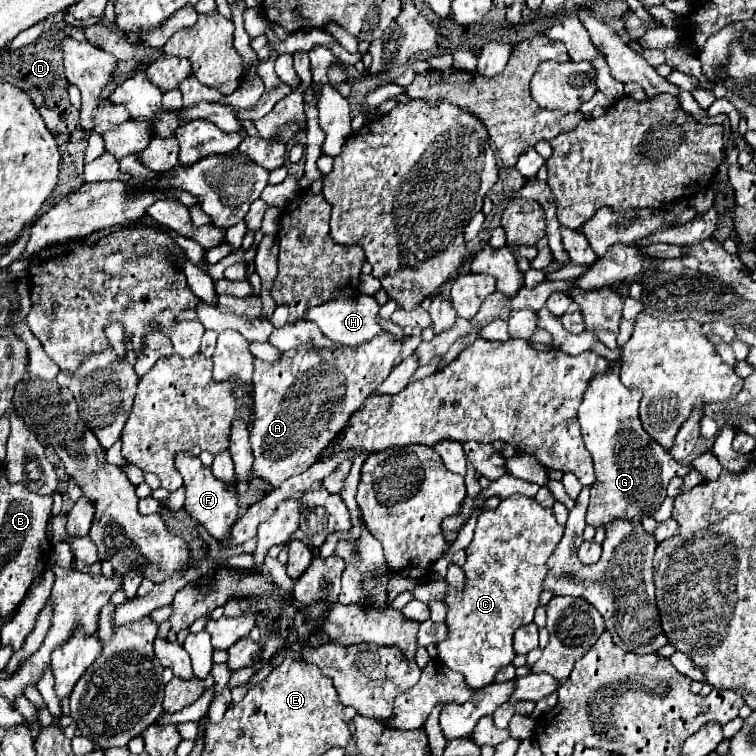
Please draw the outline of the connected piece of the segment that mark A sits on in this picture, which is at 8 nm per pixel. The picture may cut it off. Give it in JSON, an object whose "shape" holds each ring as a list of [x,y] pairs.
{"shape":[[[383,333],[355,349],[347,347],[339,351],[307,351],[307,347],[299,347],[299,351],[283,353],[277,363],[265,363],[257,359],[253,375],[255,421],[251,425],[255,477],[271,483],[273,487],[279,487],[289,477],[307,471],[317,461],[317,455],[345,427],[351,413],[389,377],[399,351],[401,343],[393,341],[387,333]]]}

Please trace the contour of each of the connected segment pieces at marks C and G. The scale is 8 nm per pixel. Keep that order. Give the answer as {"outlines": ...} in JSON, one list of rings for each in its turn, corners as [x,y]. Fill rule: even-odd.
{"outlines":[[[[513,495],[501,501],[501,505],[495,511],[485,511],[475,529],[475,537],[471,545],[467,547],[467,561],[463,565],[467,583],[465,589],[459,593],[455,589],[449,589],[445,593],[445,603],[449,607],[447,611],[447,627],[449,635],[443,643],[437,643],[437,651],[441,661],[451,669],[465,677],[465,683],[471,689],[481,689],[485,685],[495,683],[495,675],[513,661],[513,633],[517,627],[527,625],[533,621],[535,607],[539,605],[539,593],[543,577],[547,573],[547,559],[557,547],[559,539],[563,535],[563,527],[555,523],[553,511],[543,509],[535,499]]],[[[605,373],[595,375],[591,379],[589,389],[585,391],[583,403],[579,407],[579,423],[581,423],[581,433],[587,451],[593,457],[596,481],[591,485],[590,502],[586,513],[586,523],[593,527],[603,527],[607,529],[611,521],[617,517],[623,517],[633,523],[641,523],[645,517],[653,517],[655,511],[661,507],[663,499],[667,497],[667,485],[673,475],[685,475],[691,469],[687,465],[671,463],[671,455],[659,447],[643,429],[641,419],[639,419],[639,401],[641,401],[641,391],[629,391],[621,381],[617,373]]]]}

